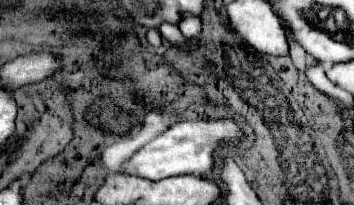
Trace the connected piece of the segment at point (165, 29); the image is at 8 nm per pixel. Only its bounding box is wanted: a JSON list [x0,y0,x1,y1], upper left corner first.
[159,21,187,45]

